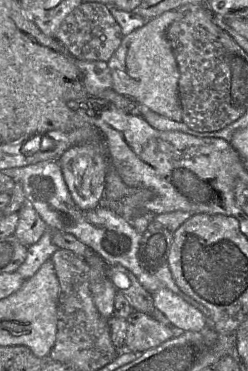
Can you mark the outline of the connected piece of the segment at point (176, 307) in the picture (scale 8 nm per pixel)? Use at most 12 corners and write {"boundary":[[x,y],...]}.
{"boundary":[[169,289],[152,294],[155,309],[184,331],[207,327],[205,316]]}

